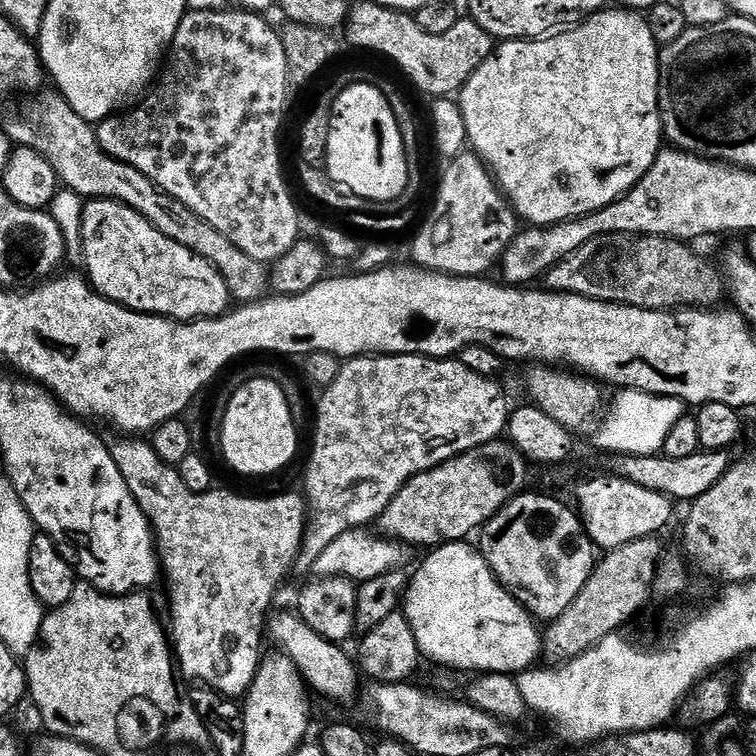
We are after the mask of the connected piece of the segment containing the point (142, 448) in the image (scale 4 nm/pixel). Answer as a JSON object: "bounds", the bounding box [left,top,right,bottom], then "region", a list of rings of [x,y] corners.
{"bounds":[110,438,306,697],"region":[[[120,438],[124,440],[111,441],[110,447],[114,462],[118,462],[118,470],[122,478],[126,478],[126,486],[130,486],[130,494],[138,502],[138,506],[146,514],[149,524],[152,525],[152,534],[156,541],[156,551],[158,553],[158,564],[162,569],[162,576],[168,579],[168,600],[172,603],[172,628],[170,624],[170,640],[174,645],[174,660],[179,671],[188,676],[193,676],[196,680],[201,680],[204,684],[209,684],[216,692],[221,692],[224,696],[243,697],[248,689],[252,687],[256,672],[260,669],[262,651],[260,652],[260,630],[262,634],[263,626],[266,622],[264,611],[272,604],[272,599],[276,596],[276,587],[284,580],[284,575],[293,571],[296,563],[296,556],[304,542],[304,525],[306,523],[306,501],[303,495],[292,492],[284,492],[280,497],[276,496],[239,496],[236,492],[216,492],[209,490],[206,492],[191,492],[182,482],[179,471],[173,465],[167,464],[159,458],[152,448],[151,443],[144,438]]]}

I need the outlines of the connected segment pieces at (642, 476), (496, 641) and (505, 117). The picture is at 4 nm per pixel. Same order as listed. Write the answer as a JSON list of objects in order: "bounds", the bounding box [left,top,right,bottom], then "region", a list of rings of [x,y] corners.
[{"bounds":[615,451,734,502],"region":[[[698,451],[690,454],[690,458],[670,458],[663,454],[655,456],[626,456],[617,455],[615,475],[626,478],[630,482],[634,482],[638,486],[646,486],[646,490],[654,490],[661,492],[663,496],[667,496],[673,502],[685,500],[691,502],[697,500],[702,494],[706,494],[710,490],[710,486],[714,486],[728,473],[728,469],[734,463],[734,456],[731,451],[723,452],[706,452]]]},{"bounds":[402,542,541,674],"region":[[[445,542],[431,549],[408,581],[402,611],[414,630],[420,655],[471,674],[526,672],[541,659],[541,629],[536,629],[534,617],[500,585],[484,555],[470,545]]]},{"bounds":[458,6,664,226],"region":[[[608,6],[599,12],[595,12],[592,16],[589,16],[587,20],[569,27],[567,30],[557,31],[555,34],[549,34],[543,38],[537,38],[534,40],[506,40],[503,41],[495,49],[494,54],[486,62],[482,62],[482,66],[478,66],[478,70],[474,70],[474,74],[464,83],[463,88],[458,93],[458,103],[460,106],[460,113],[464,119],[464,134],[469,144],[471,151],[475,152],[477,156],[487,165],[488,171],[491,172],[491,177],[500,186],[500,191],[503,192],[505,200],[512,206],[513,212],[521,221],[524,220],[525,225],[528,226],[547,226],[550,224],[561,224],[563,220],[574,220],[581,216],[593,215],[598,210],[602,210],[606,206],[610,206],[619,200],[622,196],[627,196],[628,191],[638,183],[641,178],[645,176],[650,170],[650,166],[654,166],[657,156],[662,151],[662,137],[664,136],[664,123],[660,120],[660,53],[661,49],[658,47],[654,34],[650,34],[650,26],[647,19],[639,11],[629,11],[625,7]]]}]

